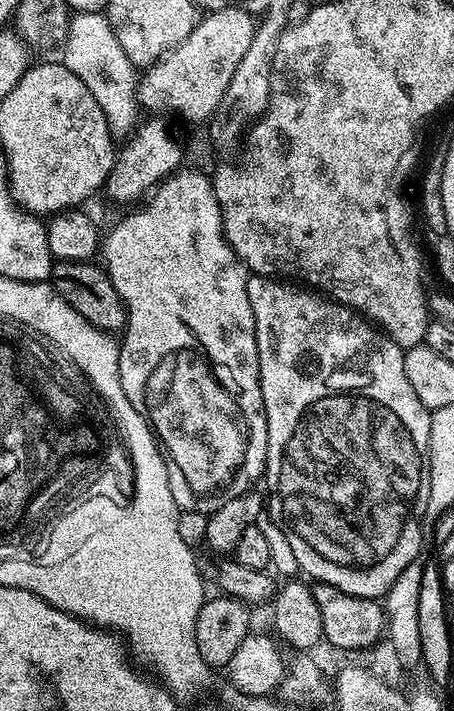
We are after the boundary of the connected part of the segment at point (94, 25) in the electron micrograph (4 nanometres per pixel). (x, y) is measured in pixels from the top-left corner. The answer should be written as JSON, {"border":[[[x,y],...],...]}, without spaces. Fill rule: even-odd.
{"border":[[[78,12],[68,21],[68,36],[62,45],[62,62],[86,85],[86,90],[94,94],[98,106],[106,114],[108,127],[117,137],[131,137],[137,127],[136,108],[138,109],[138,69],[126,58],[112,24],[104,12]]]}

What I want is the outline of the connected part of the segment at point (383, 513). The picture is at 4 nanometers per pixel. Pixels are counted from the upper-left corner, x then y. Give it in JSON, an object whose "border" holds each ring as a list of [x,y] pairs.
{"border":[[[252,274],[246,282],[246,294],[250,298],[250,310],[254,310],[260,385],[268,427],[267,515],[272,517],[278,530],[286,534],[286,542],[290,542],[290,550],[294,550],[294,558],[298,558],[300,572],[305,577],[313,576],[313,581],[329,584],[346,594],[371,600],[383,597],[384,593],[390,590],[390,586],[394,586],[394,578],[398,578],[398,574],[402,574],[421,555],[420,543],[424,540],[424,532],[420,529],[420,524],[422,525],[424,520],[426,502],[430,494],[428,447],[432,412],[426,406],[422,406],[422,402],[418,402],[418,394],[414,394],[414,389],[406,378],[405,349],[396,345],[379,327],[373,326],[359,312],[347,308],[344,304],[337,304],[335,300],[325,298],[307,287],[297,286],[280,278]]]}

